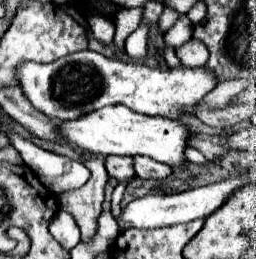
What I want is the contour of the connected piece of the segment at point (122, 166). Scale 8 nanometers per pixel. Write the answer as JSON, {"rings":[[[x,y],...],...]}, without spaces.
{"rings":[[[108,156],[106,158],[106,170],[116,180],[128,180],[134,172],[132,158],[128,158],[128,156]]]}

